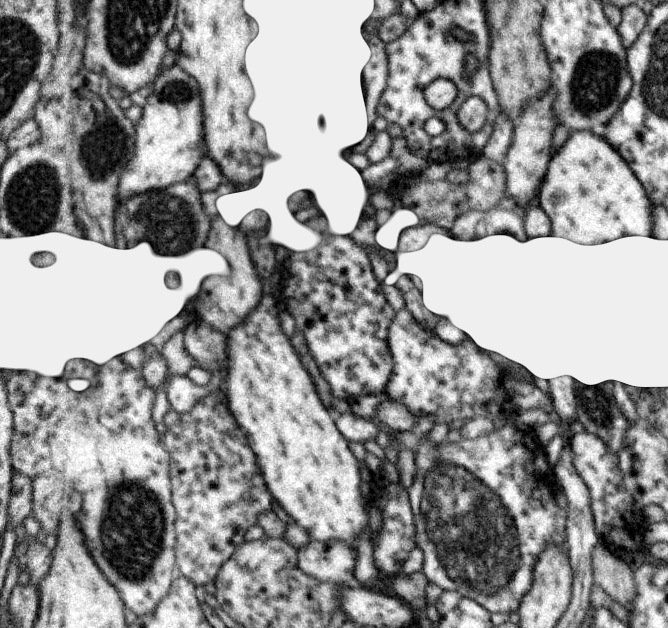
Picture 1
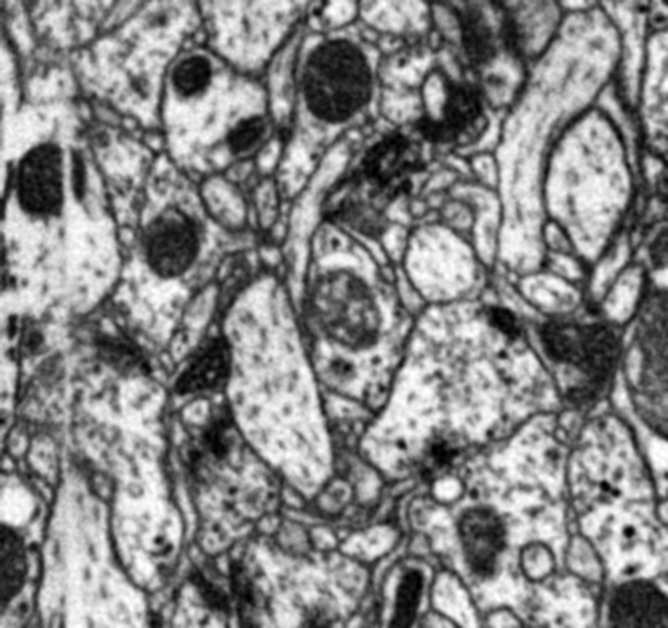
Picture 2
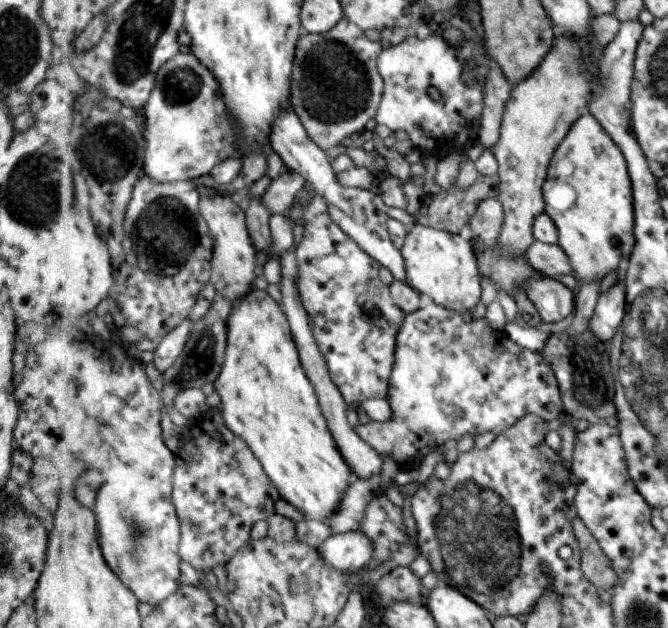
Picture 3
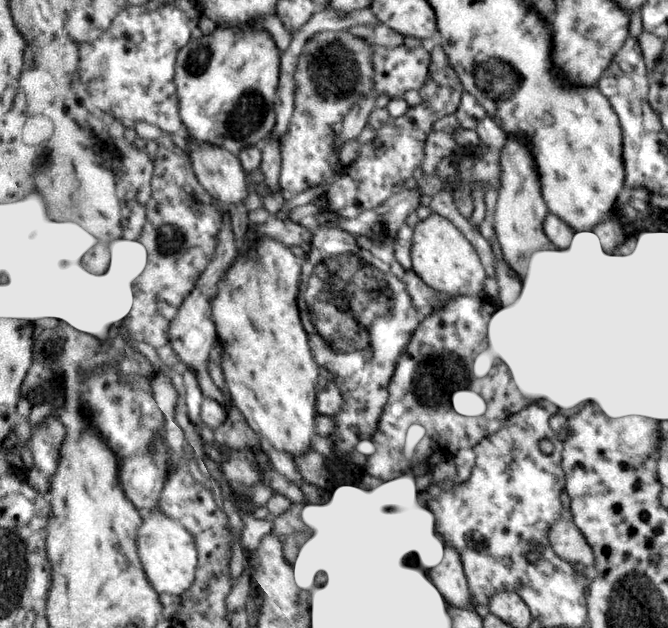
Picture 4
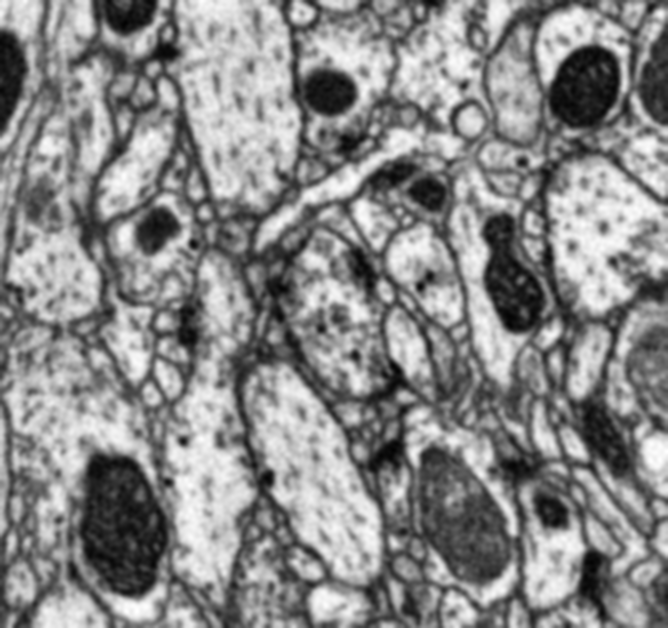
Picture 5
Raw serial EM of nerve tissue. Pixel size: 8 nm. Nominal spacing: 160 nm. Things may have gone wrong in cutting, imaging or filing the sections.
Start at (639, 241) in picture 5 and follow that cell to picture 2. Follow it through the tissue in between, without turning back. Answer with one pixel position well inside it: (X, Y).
(589, 186)

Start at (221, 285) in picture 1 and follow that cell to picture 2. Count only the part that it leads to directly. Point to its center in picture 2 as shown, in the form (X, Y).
(226, 203)

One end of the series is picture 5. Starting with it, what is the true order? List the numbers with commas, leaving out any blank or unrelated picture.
5, 1, 3, 2, 4

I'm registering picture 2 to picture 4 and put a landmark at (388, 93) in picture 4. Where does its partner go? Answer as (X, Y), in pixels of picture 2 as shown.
(393, 102)

